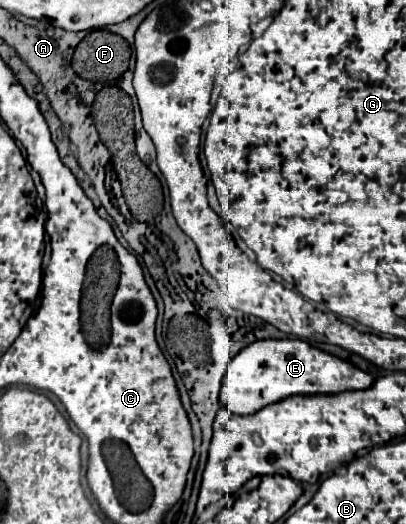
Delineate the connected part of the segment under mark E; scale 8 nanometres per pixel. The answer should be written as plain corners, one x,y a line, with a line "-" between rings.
289,338
287,340
257,340
257,342
249,344
247,348
243,348
231,360
225,382
223,382
223,390
219,396
219,404
237,416
249,416
269,404
289,398
289,396
315,396
315,394
339,394
339,392
347,392
347,390
367,390
373,382
375,382
375,378
371,374
367,374
367,372
355,368
353,364
339,360
327,352
321,352
303,340
297,340
297,338
295,340
289,340

